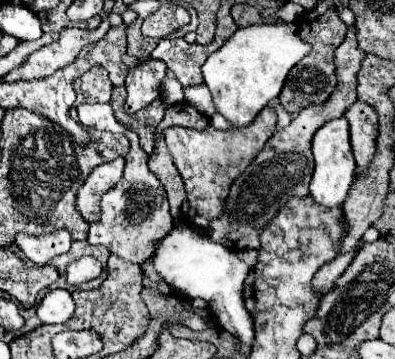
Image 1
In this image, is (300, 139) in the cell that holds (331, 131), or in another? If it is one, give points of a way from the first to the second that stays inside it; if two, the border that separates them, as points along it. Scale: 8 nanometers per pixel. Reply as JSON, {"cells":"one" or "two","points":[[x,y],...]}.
{"cells":"two","points":[[309,193],[309,185],[315,166],[311,151],[312,138],[326,122],[343,117]]}

